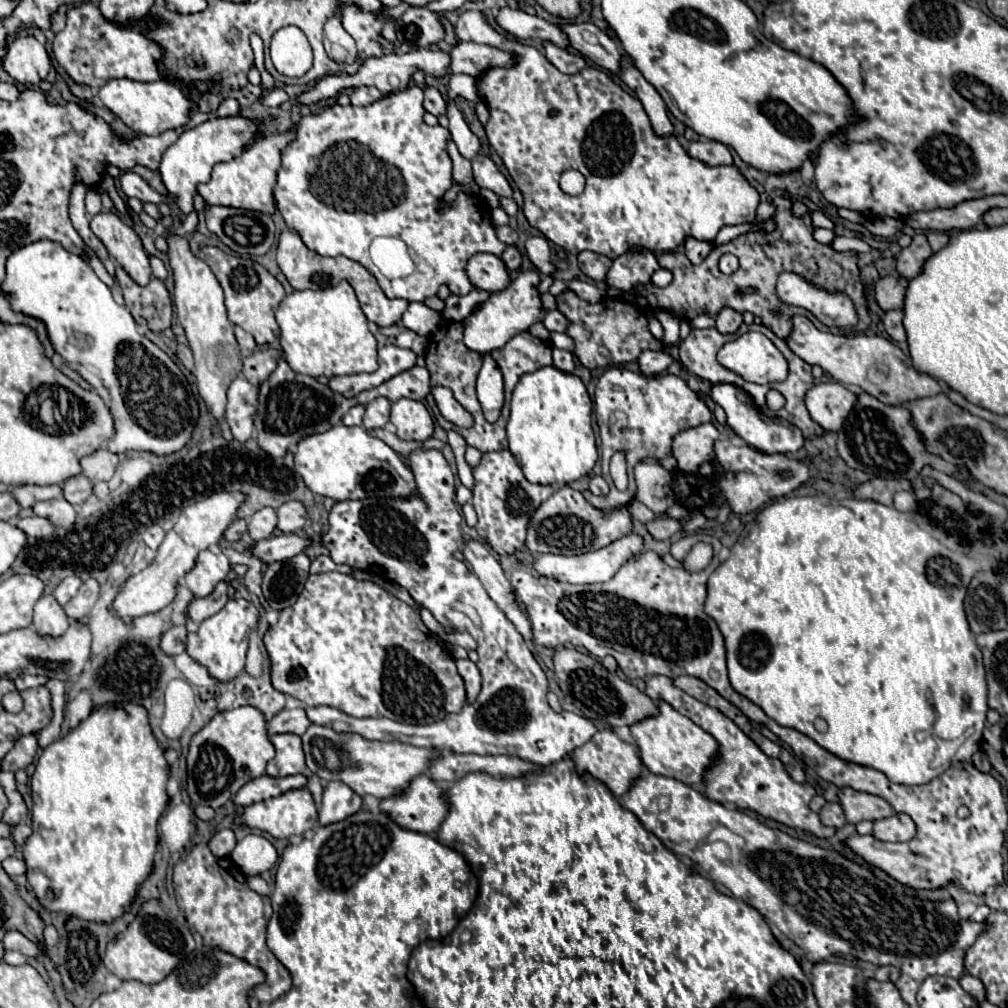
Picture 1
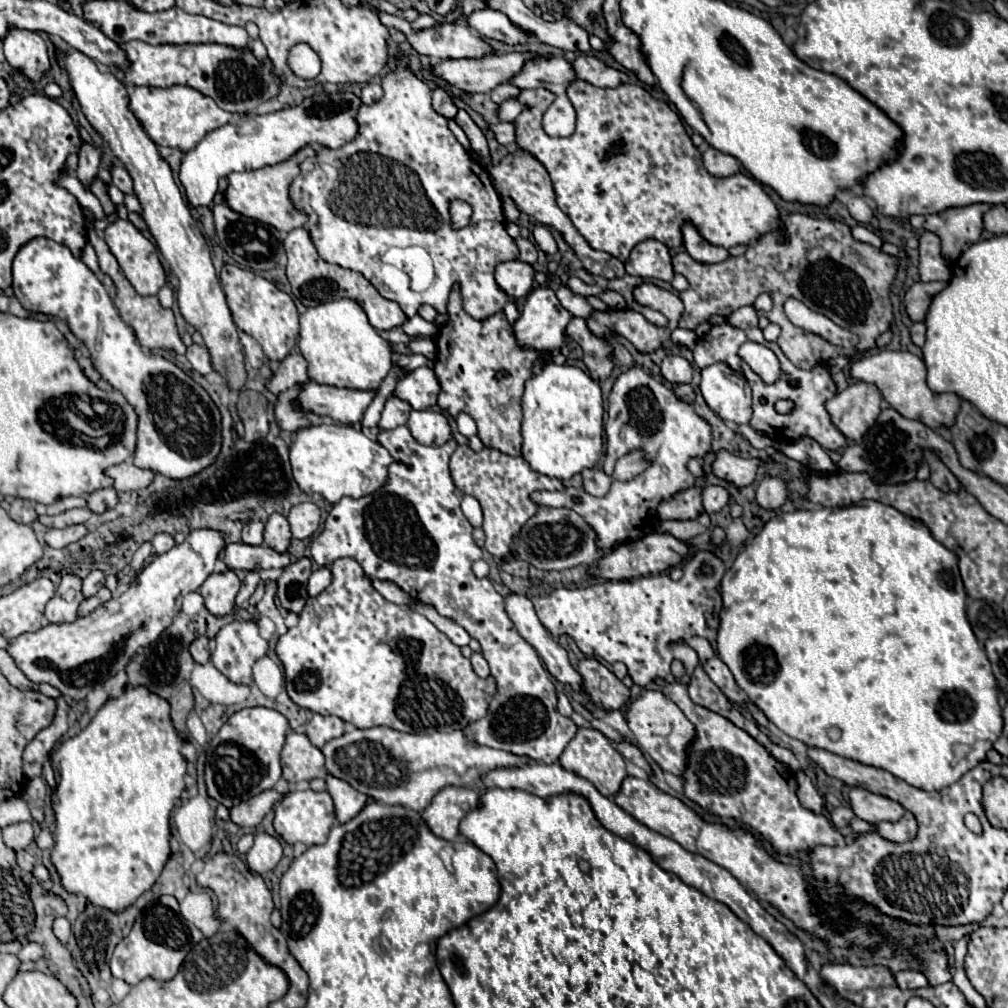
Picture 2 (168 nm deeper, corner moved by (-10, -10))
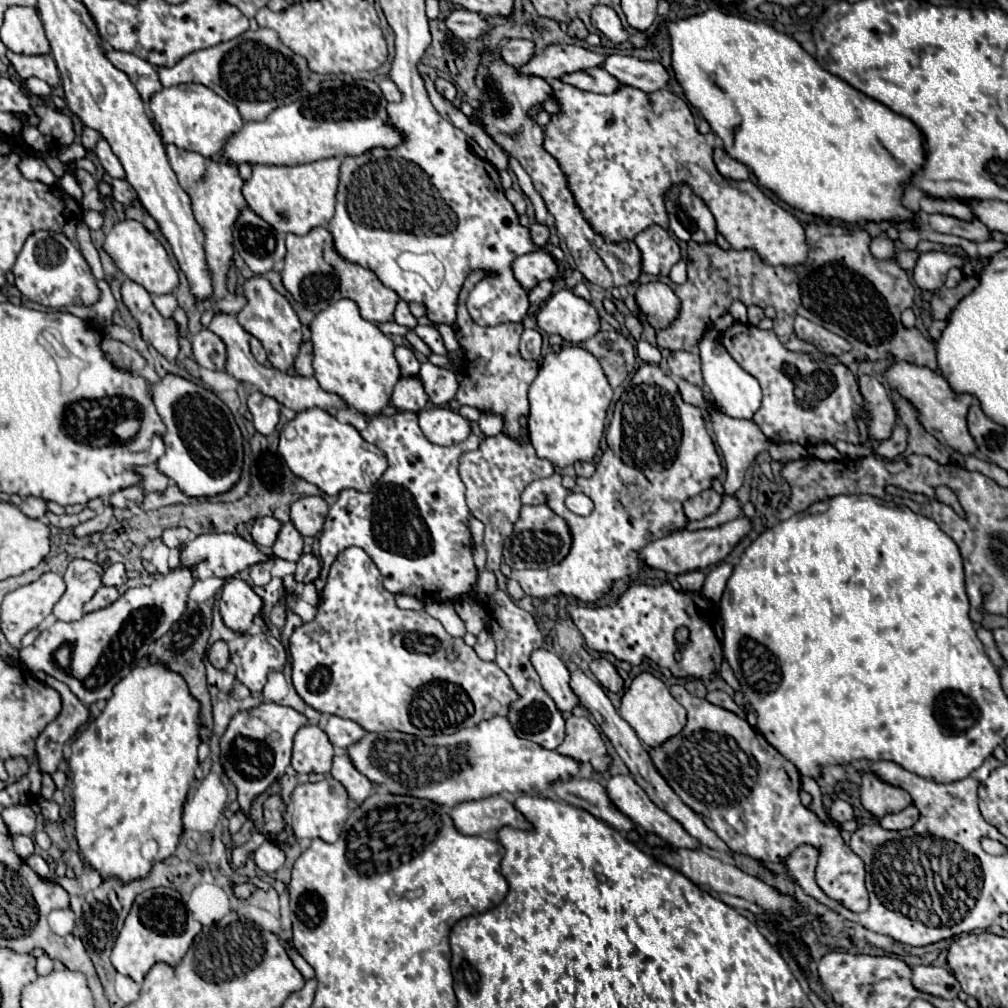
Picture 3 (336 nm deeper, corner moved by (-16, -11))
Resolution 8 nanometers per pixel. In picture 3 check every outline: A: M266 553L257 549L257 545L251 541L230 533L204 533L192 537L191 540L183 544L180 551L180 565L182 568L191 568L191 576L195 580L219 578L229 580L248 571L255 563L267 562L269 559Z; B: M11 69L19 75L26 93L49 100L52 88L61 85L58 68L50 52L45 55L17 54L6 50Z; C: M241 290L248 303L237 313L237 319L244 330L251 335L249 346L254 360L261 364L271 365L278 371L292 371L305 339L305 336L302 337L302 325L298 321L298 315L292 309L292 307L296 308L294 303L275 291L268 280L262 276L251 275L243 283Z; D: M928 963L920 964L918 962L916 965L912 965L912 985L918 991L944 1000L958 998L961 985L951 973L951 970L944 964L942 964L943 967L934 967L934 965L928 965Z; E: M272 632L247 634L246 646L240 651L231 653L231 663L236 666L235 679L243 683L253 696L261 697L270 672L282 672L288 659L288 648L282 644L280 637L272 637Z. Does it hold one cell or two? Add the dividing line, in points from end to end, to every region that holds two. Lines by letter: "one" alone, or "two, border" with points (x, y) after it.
A: one
B: two, border (22, 81), (30, 76), (35, 76), (41, 78), (52, 87)
C: two, border (251, 336), (265, 350), (268, 363)
D: one
E: one

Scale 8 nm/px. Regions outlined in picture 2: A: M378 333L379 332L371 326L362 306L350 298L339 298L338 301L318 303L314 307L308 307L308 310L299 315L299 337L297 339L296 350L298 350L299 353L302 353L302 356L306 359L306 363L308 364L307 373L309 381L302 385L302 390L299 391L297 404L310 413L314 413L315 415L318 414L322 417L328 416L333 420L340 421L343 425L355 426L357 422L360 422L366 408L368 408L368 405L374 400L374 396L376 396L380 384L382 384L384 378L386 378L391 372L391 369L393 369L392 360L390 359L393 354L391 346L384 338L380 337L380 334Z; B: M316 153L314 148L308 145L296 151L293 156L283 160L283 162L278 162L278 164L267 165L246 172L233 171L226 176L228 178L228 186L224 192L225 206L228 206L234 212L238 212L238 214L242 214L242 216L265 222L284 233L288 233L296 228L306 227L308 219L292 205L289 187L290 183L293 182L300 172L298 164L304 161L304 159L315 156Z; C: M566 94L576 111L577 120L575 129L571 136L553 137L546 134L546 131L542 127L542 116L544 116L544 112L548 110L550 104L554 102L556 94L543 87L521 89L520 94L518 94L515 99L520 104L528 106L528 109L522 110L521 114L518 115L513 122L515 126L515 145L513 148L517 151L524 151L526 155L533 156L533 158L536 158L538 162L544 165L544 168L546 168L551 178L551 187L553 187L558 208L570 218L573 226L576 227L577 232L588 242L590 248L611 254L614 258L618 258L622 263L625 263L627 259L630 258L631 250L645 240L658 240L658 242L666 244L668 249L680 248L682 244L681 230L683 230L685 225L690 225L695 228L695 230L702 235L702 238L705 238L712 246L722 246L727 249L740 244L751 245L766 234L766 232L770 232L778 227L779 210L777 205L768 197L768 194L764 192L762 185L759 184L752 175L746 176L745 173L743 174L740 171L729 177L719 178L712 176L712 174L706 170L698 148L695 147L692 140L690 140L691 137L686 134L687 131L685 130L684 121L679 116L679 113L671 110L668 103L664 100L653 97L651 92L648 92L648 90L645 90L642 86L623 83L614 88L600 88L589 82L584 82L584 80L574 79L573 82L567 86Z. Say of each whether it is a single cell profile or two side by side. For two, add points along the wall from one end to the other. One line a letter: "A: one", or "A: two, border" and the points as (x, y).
A: two, border (309, 381), (358, 389), (376, 389)
B: one
C: one

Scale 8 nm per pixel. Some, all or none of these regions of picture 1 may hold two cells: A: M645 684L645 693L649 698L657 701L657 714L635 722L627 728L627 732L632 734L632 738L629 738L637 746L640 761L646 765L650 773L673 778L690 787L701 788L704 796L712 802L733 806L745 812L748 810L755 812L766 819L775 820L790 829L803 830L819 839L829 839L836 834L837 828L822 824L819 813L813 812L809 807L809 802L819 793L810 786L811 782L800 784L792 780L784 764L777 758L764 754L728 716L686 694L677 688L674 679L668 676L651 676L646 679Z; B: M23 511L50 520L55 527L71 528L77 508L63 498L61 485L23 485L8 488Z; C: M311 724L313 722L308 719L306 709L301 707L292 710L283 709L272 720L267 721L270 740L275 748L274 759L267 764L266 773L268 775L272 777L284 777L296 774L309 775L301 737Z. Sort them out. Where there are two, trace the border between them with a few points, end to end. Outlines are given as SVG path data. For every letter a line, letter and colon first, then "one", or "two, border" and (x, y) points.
A: two, border (657, 701), (666, 700), (715, 740), (715, 754), (701, 775), (701, 787)
B: two, border (62, 497), (40, 500), (30, 510)
C: two, border (270, 735), (272, 733), (290, 732), (301, 736)

